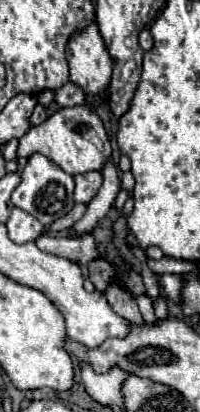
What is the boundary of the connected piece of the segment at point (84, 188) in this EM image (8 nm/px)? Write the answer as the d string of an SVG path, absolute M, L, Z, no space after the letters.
M87 171L75 175L75 201L89 203L95 197L101 183L103 183L103 175L99 171Z

